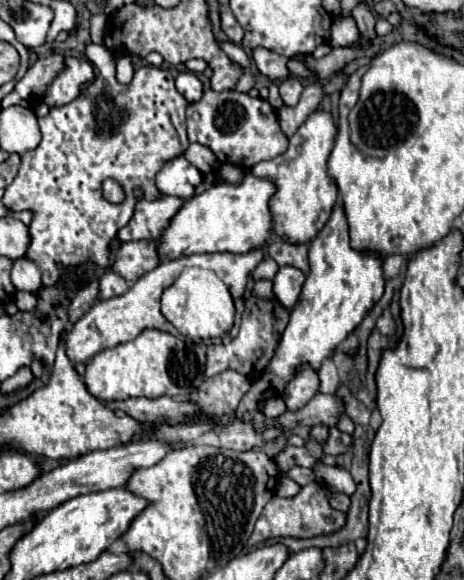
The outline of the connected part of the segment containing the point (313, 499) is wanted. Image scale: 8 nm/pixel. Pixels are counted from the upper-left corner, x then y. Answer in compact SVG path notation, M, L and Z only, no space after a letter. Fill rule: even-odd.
M313 481L309 485L305 485L299 495L295 497L289 497L289 499L281 499L281 497L273 497L263 513L261 513L261 519L257 521L255 525L255 531L249 539L251 545L257 545L261 541L267 541L271 537L301 537L301 539L307 539L307 537L317 537L317 535L329 535L329 533L335 533L339 531L343 525L345 525L345 513L333 509L327 501L329 497L329 491L325 485Z

